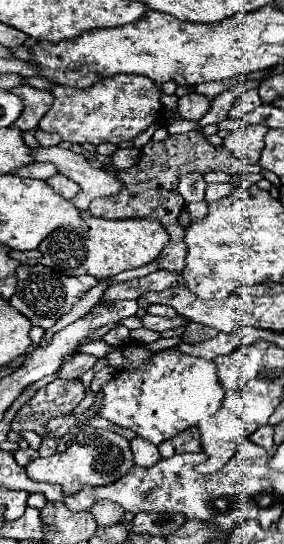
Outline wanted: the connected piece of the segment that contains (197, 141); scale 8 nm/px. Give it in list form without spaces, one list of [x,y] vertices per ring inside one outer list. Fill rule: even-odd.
[[[192,130],[186,134],[172,134],[162,142],[148,142],[142,148],[140,164],[134,164],[132,168],[126,168],[118,172],[118,180],[122,180],[122,192],[118,196],[106,196],[96,198],[90,204],[90,212],[100,218],[154,218],[162,222],[162,226],[170,234],[170,242],[160,252],[156,264],[158,270],[168,272],[182,272],[184,270],[184,256],[186,256],[186,244],[184,244],[184,228],[178,222],[178,214],[186,206],[184,198],[178,194],[178,180],[184,174],[190,172],[228,172],[232,176],[244,176],[250,172],[250,166],[240,162],[230,150],[224,146],[212,146],[206,136],[200,130]]]

